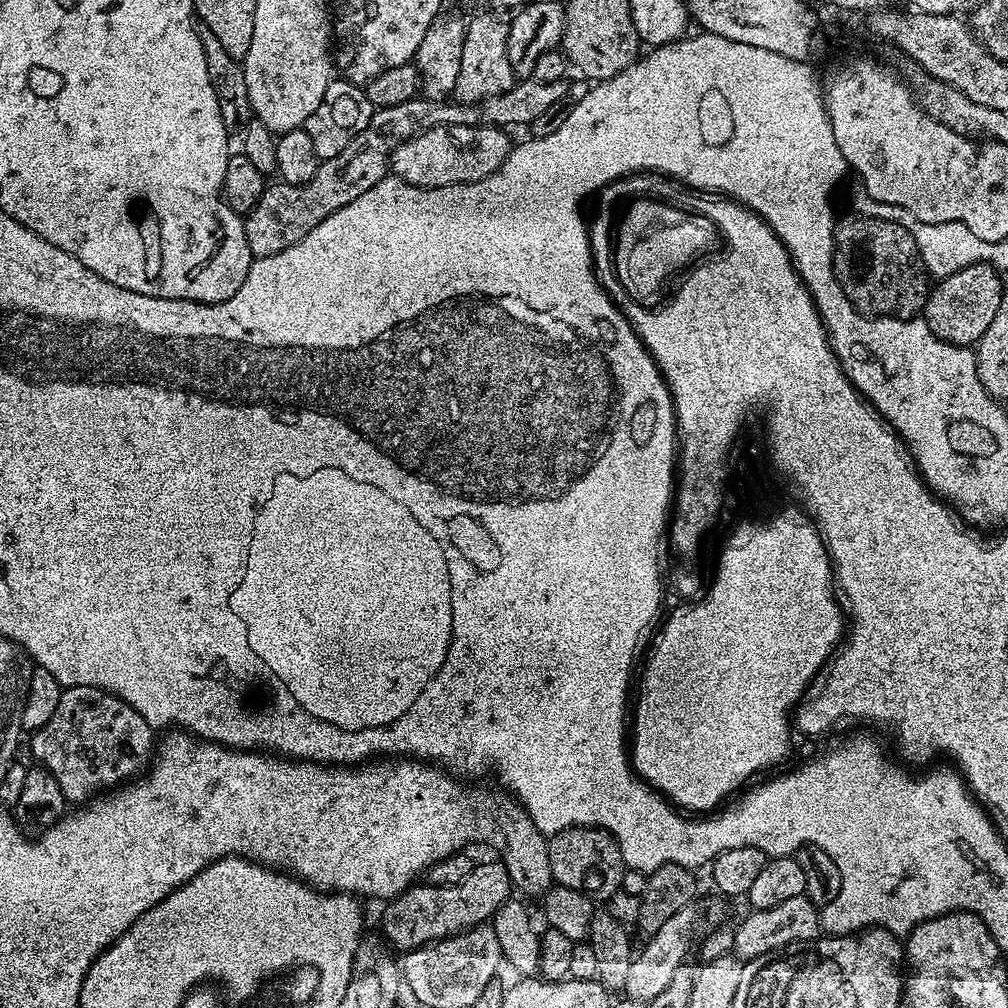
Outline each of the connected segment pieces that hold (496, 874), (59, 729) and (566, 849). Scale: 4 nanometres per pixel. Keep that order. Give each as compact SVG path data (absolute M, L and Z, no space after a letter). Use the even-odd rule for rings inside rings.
M503 862L496 864L477 863L467 878L458 886L434 886L427 882L409 886L401 896L387 905L384 912L383 939L401 953L456 936L467 928L474 928L491 921L495 912L513 895L514 877Z
M75 684L73 688L64 688L58 698L58 710L50 717L50 722L37 732L31 733L32 756L37 765L45 768L62 786L65 801L79 806L109 790L139 777L145 771L154 752L154 729L135 712L131 703L123 700L115 692L105 692L102 688Z
M567 828L548 842L553 881L561 888L572 888L589 898L612 896L621 891L626 865L620 844L603 828Z

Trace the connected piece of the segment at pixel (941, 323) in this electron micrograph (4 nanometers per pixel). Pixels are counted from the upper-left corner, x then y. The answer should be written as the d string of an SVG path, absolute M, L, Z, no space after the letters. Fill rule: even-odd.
M978 263L966 266L966 270L958 270L958 274L943 277L937 283L940 285L937 288L935 285L929 291L928 299L924 301L923 320L942 342L957 344L959 348L972 348L979 344L982 334L989 328L998 312L1001 290L1004 287L999 276L999 271L992 265Z

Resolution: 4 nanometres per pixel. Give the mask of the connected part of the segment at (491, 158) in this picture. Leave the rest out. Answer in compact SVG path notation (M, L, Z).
M451 124L448 128L425 128L403 140L392 150L390 172L395 179L404 180L416 188L441 188L451 184L484 181L490 174L499 173L510 151L507 131L496 126L473 127L471 124Z

